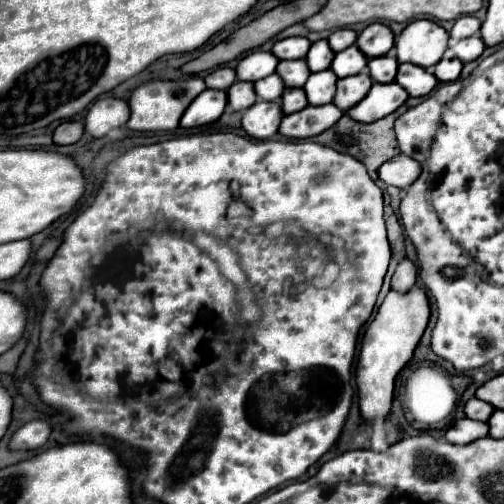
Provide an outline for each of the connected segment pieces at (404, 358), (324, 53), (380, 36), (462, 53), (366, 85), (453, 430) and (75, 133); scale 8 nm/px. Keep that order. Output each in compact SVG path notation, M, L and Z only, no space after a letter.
M413 287L407 293L389 291L381 307L377 309L375 319L367 327L363 341L361 341L361 353L357 361L357 395L359 395L359 409L367 423L373 423L375 419L385 419L391 411L393 401L393 387L397 373L409 363L413 357L413 351L429 323L429 299L421 287Z
M321 39L321 41L315 41L315 43L311 45L311 51L307 53L305 59L307 59L309 69L311 69L313 73L317 73L317 71L325 71L325 69L329 69L333 57L335 57L335 53L331 51L329 43L327 43L325 39Z
M371 23L367 25L359 37L357 37L357 47L363 51L363 55L371 57L381 57L387 55L387 51L393 47L395 39L393 33L387 25L383 23Z
M473 35L473 37L467 37L467 39L461 39L455 47L453 47L453 53L457 59L461 59L463 63L469 63L469 61L475 61L485 49L485 43L479 35Z
M367 73L343 77L343 79L337 81L337 95L335 95L333 103L341 111L347 111L367 95L371 85L373 85L373 81L371 81L371 77Z
M467 417L453 421L453 425L445 431L445 439L455 445L467 445L479 437L487 437L489 427L483 421L471 421Z
M63 121L53 133L53 143L55 145L73 145L81 139L81 135L83 135L83 123Z

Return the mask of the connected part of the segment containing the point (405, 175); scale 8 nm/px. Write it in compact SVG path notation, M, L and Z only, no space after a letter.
M403 153L379 167L379 179L387 185L395 185L401 189L407 189L419 175L421 165Z

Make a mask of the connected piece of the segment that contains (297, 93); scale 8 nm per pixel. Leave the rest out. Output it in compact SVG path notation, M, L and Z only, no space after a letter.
M285 89L281 95L281 109L285 115L297 113L303 107L307 107L307 97L303 95L303 89Z

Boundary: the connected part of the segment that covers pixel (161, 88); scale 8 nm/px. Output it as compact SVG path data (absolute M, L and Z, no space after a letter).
M199 77L179 79L179 81L151 81L137 87L129 97L131 117L127 121L127 129L131 131L173 131L179 127L179 119L189 103L205 91L205 83Z

